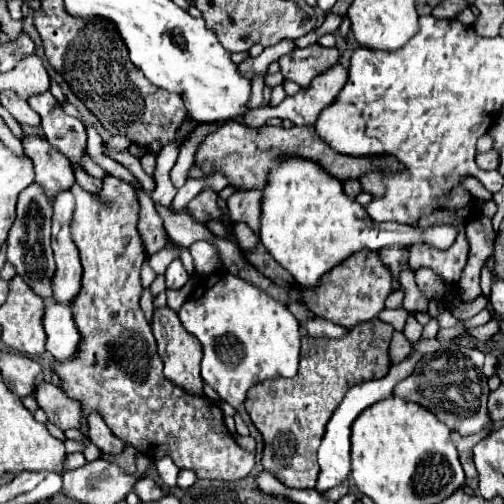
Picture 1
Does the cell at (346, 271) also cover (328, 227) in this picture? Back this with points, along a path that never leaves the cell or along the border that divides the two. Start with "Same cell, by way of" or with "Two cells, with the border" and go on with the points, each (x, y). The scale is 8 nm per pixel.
Two cells, with the border (302, 291), (318, 286), (321, 280), (331, 270), (334, 270), (336, 265), (345, 261), (350, 255), (363, 250), (379, 251)

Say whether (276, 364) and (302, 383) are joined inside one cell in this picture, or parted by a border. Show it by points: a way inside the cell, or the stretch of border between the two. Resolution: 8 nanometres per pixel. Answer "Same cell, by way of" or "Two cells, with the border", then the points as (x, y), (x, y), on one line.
Two cells, with the border (243, 406), (249, 390), (254, 385), (262, 381), (273, 381), (277, 378), (294, 378), (296, 376), (299, 369), (301, 336), (303, 334)

